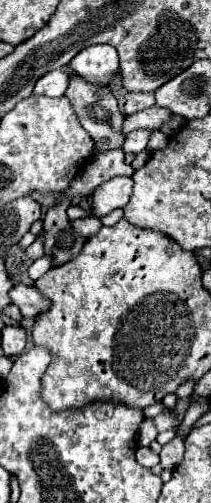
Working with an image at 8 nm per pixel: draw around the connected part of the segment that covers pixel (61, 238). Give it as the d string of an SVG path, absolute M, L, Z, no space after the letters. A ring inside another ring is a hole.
M69 200L59 202L57 206L47 210L43 224L37 220L31 226L31 232L35 236L39 236L41 226L43 226L43 246L45 246L45 254L49 254L53 258L52 267L61 266L61 264L73 260L81 252L81 246L85 244L85 238L73 230L73 226L65 214L69 204L71 204Z

